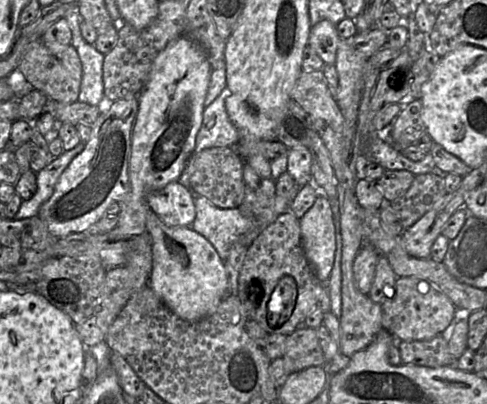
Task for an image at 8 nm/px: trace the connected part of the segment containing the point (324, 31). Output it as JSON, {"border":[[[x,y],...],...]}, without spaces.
{"border":[[[322,20],[310,29],[308,46],[310,46],[328,65],[334,65],[340,38],[336,25],[328,20]]]}

